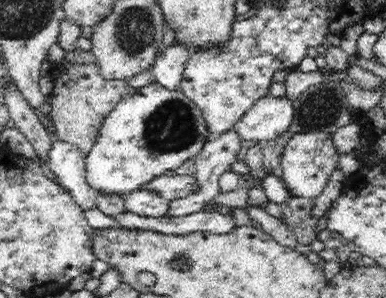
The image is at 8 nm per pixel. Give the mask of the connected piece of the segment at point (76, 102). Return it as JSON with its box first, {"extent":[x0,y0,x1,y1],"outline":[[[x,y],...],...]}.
{"extent":[47,62,137,155],"outline":[[[60,62],[52,65],[53,86],[47,95],[50,104],[48,115],[53,118],[58,140],[69,142],[86,155],[111,110],[118,106],[120,101],[135,95],[137,89],[130,86],[130,77],[108,78],[100,70],[98,63]]]}

